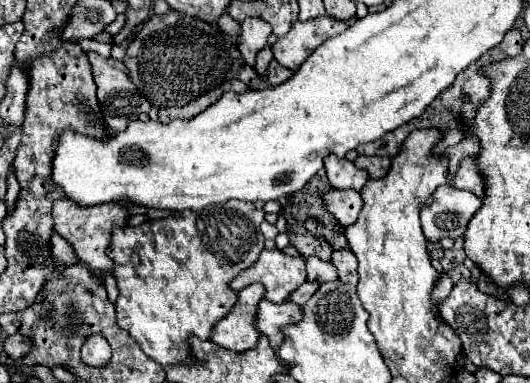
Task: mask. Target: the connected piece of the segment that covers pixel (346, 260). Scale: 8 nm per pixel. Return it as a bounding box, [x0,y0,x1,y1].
[332,246,358,286]

